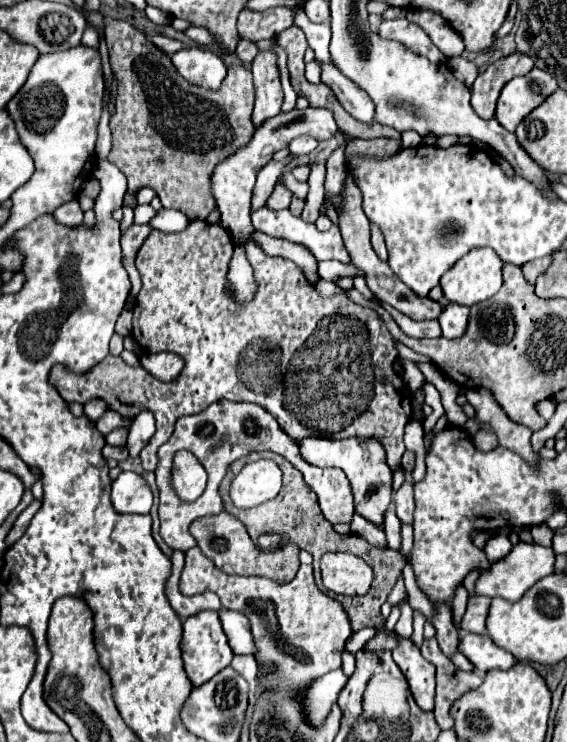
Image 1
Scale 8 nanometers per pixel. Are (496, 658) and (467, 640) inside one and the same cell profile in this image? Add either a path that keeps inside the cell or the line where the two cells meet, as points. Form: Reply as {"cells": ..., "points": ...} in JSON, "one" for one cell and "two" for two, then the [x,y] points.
{"cells":"one","points":[[491,661]]}

